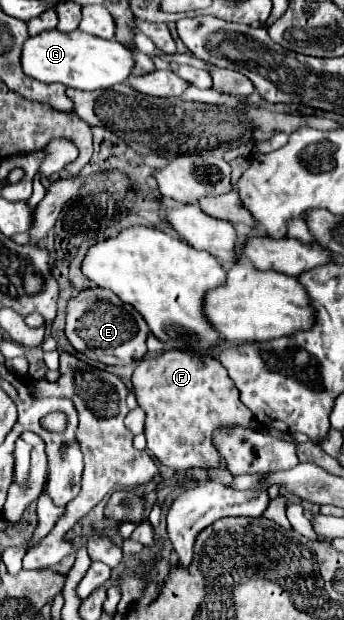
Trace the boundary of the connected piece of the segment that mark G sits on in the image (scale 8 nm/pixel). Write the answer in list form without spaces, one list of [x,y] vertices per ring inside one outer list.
[[[58,29],[42,31],[34,37],[28,37],[22,47],[22,71],[24,75],[42,81],[42,83],[62,83],[80,91],[98,91],[110,89],[114,83],[124,83],[132,73],[132,55],[130,51],[112,41],[86,35],[80,29],[72,33],[60,33]]]

